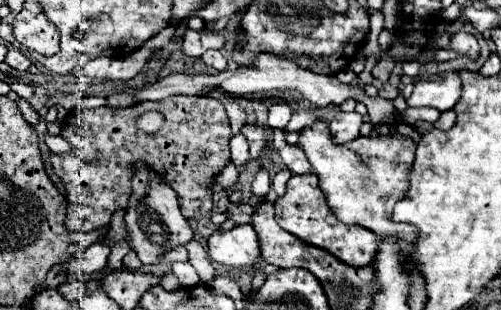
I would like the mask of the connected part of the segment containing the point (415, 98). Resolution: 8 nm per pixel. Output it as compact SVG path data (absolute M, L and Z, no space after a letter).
M447 73L437 81L417 81L407 105L411 107L433 107L449 111L461 97L461 81L455 73Z

